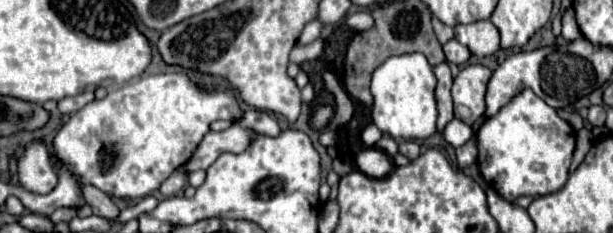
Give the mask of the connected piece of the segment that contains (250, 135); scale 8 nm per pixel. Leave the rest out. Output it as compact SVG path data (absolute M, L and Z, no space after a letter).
M233 123L227 131L221 133L209 131L209 135L205 135L197 151L193 153L193 159L189 159L183 169L187 169L189 173L197 169L209 169L221 153L243 153L255 141L255 137L257 133L253 129L245 129L239 123Z

